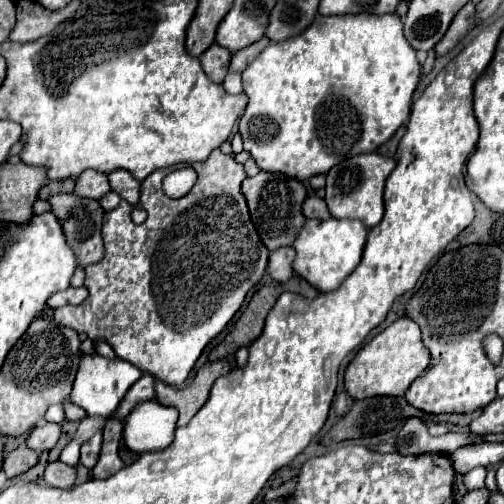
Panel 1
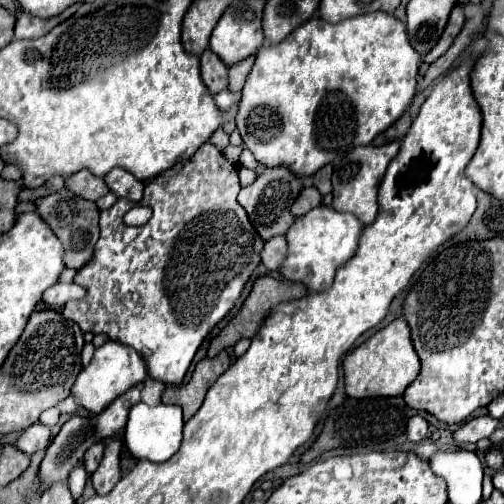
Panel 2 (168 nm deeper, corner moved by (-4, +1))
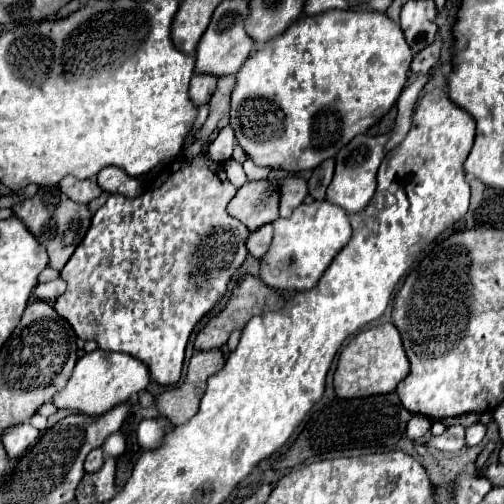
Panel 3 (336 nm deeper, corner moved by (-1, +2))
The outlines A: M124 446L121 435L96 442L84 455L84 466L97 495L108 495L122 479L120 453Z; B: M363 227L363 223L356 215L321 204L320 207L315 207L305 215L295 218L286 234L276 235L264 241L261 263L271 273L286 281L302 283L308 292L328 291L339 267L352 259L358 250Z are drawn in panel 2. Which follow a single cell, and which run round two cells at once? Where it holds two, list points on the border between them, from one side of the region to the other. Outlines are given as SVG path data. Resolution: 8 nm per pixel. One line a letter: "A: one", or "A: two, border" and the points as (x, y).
A: two, border (104, 442), (101, 459), (90, 476)
B: two, border (285, 234), (286, 254), (278, 266), (277, 273)

